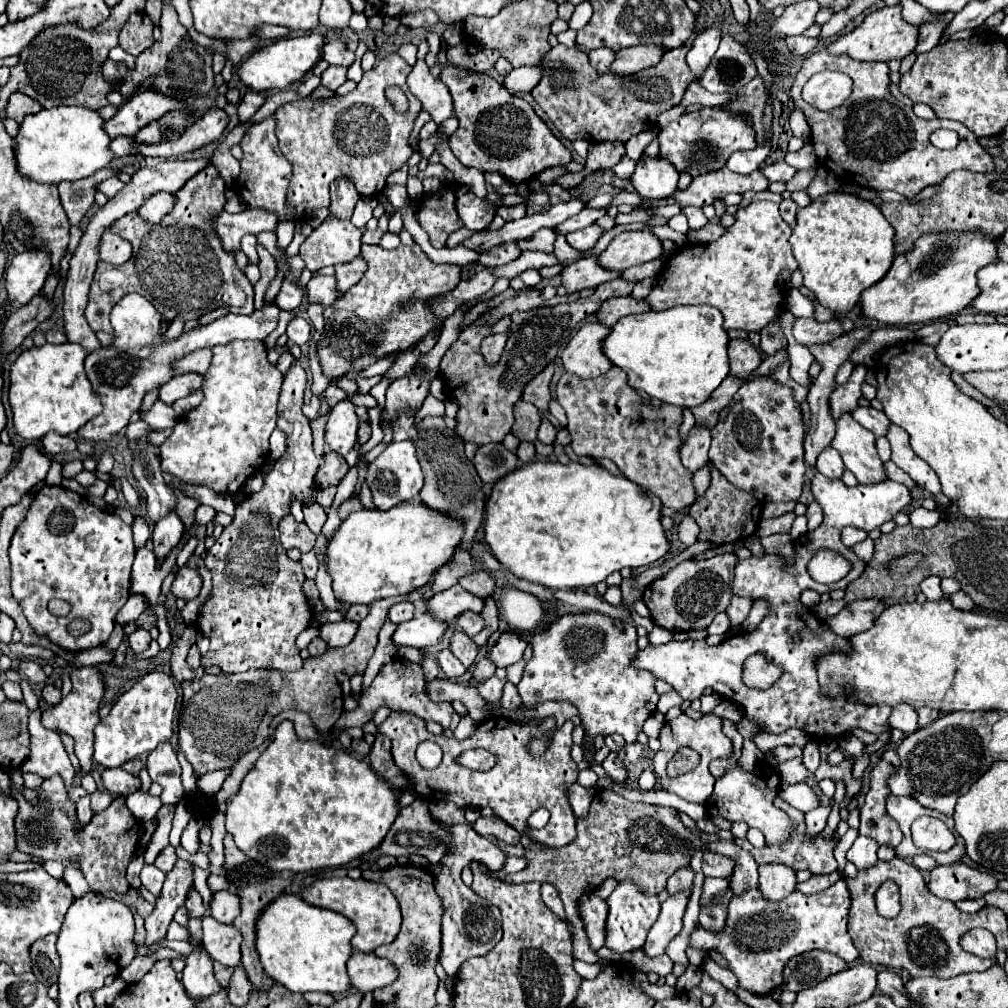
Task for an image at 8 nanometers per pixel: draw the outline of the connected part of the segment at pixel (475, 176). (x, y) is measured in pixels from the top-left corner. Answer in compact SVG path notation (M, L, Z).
M441 139L437 143L437 149L441 151L441 163L455 175L455 181L459 185L467 185L477 197L485 198L487 195L487 183L485 183L485 177L481 171L475 171L471 167L463 167L455 155L451 153L449 145L447 145L447 139Z

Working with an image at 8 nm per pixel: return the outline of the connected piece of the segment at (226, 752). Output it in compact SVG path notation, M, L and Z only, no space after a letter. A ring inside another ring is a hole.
M427 583L421 589L411 591L409 595L399 595L393 599L379 599L379 603L369 605L369 615L359 623L359 631L353 641L339 649L327 649L319 657L309 657L303 661L299 671L275 671L275 669L257 669L247 673L221 673L221 675L203 675L203 679L183 681L183 709L179 715L179 749L185 753L187 761L193 765L197 779L203 775L231 767L247 751L263 745L269 737L269 727L275 715L297 709L305 711L317 733L327 737L331 725L343 713L343 693L339 681L333 673L343 671L347 675L363 675L369 657L377 647L379 629L383 627L387 613L393 605L401 601L423 601L425 591L431 587Z

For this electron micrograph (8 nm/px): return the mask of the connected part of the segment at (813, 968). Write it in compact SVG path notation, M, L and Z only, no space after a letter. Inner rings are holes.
M809 951L803 955L793 957L785 969L783 969L783 987L789 991L801 991L805 987L813 987L827 979L829 975L835 975L839 971L849 969L849 965L835 953L829 951Z

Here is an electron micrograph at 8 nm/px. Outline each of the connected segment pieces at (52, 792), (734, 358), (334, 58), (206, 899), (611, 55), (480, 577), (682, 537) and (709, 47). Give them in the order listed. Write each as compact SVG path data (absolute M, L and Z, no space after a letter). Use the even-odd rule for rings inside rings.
M49 777L39 789L25 789L23 793L17 793L11 787L11 793L19 801L19 851L43 857L45 861L53 859L63 863L81 863L83 875L89 881L91 891L95 893L123 893L129 889L125 871L137 851L141 823L127 809L125 797L115 797L101 815L93 815L91 823L83 831L75 823L75 805L69 801L61 777Z
M729 341L729 367L731 367L731 377L747 379L751 371L755 371L761 363L761 353L749 343L749 341Z
M335 39L335 41L327 41L323 45L323 59L329 65L345 65L349 67L355 61L355 53L351 53L343 41Z
M193 865L193 881L195 881L195 889L197 889L199 893L203 893L203 903L205 903L207 913L209 913L209 903L211 903L213 895L211 895L211 889L207 887L207 877L209 877L209 871L199 869L197 865Z
M607 47L589 51L589 59L591 59L591 65L593 65L595 69L599 69L599 71L609 71L611 63L615 61L615 55L617 55L617 53L615 53L613 49L607 49Z
M485 571L461 577L461 579L459 579L459 585L461 585L465 591L469 591L469 593L481 597L481 599L493 595L493 591L495 591L495 581L493 581L493 579L489 577L489 573L485 573Z
M687 513L687 515L681 519L681 523L677 525L677 537L679 537L679 541L681 541L685 547L689 547L689 545L693 545L693 543L697 541L697 533L699 533L699 527L697 527L695 519L691 519L691 515Z
M719 19L707 31L703 31L695 37L695 41L687 53L687 65L689 65L691 73L697 75L697 79L703 77L703 71L711 63L711 57L715 55L715 51L719 47L719 39L721 39Z

